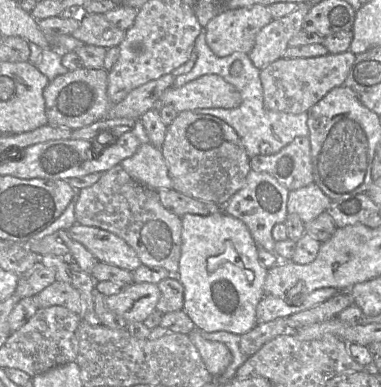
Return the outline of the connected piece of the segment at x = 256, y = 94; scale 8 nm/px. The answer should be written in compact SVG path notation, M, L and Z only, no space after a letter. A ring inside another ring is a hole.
M203 28L196 38L195 50L197 52L197 60L194 67L190 72L176 76L173 87L182 87L188 82L207 74L219 75L226 82L233 85L241 95L241 104L237 108L203 108L193 110L192 112L214 116L230 125L240 137L249 158L260 155L259 147L261 143L269 144L272 151L277 153L296 137L308 137L307 113L293 115L283 112L273 112L264 108L260 70L253 65L248 54L235 52L225 57L216 56L206 42L205 30Z

